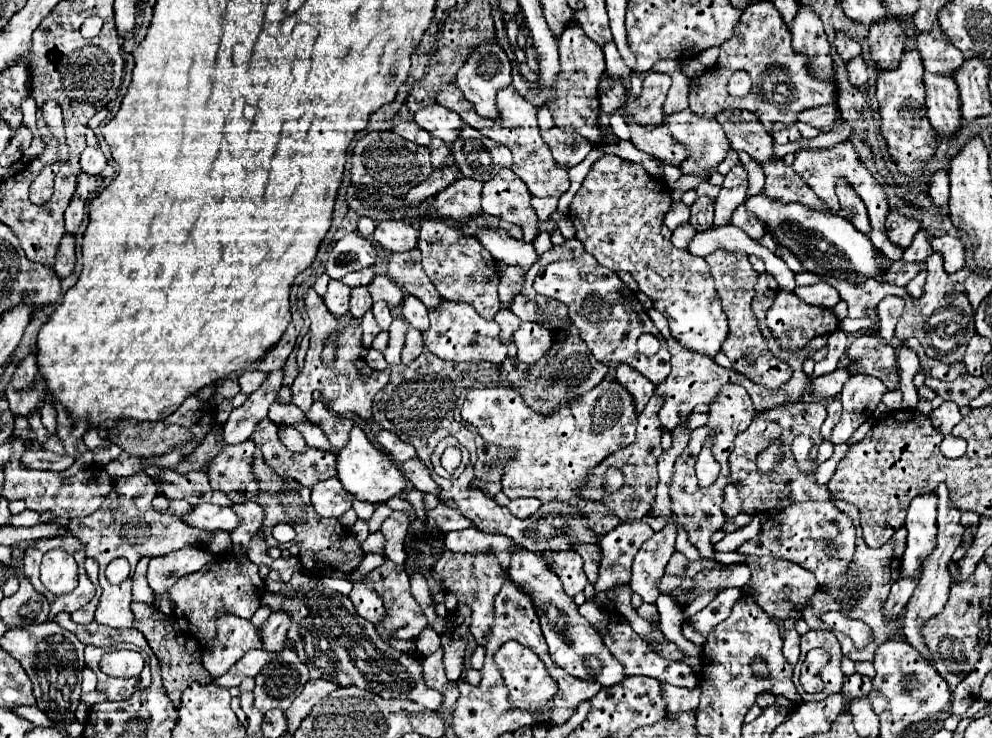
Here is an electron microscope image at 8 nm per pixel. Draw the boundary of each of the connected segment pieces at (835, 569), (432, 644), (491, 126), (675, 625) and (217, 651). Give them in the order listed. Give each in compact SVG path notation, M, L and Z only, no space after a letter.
M833 502L793 504L777 516L771 516L763 524L763 530L755 538L743 542L737 552L795 562L801 568L811 570L819 584L827 584L829 580L845 574L849 568L851 556L855 552L855 526L843 512L833 506Z
M425 628L423 634L417 636L417 644L415 644L415 648L417 648L417 654L421 654L423 658L431 656L439 646L441 646L441 642L439 642L439 634L437 634L433 628Z
M449 84L449 110L459 114L461 120L465 120L471 128L479 130L483 136L487 136L511 150L513 162L515 162L513 172L525 182L531 196L547 198L547 196L561 196L563 192L567 192L569 190L567 170L555 166L549 146L545 144L545 140L541 138L541 132L539 132L537 110L533 106L529 106L529 102L525 102L525 98L521 98L513 90L513 86L509 86L509 90L499 92L497 106L501 110L501 118L499 120L483 120L475 114L473 106L469 106L469 102L465 102L465 96L461 94L461 90L457 90L455 84Z
M659 596L659 600L657 600L657 610L659 610L659 626L661 626L661 630L663 630L663 634L665 634L665 638L667 640L671 640L671 642L675 642L687 656L699 656L701 654L701 648L691 648L691 644L683 638L683 634L681 634L681 626L679 626L679 608L677 608L677 604L673 602L673 598L669 598L669 596Z
M233 614L221 616L217 620L217 638L207 654L203 654L203 666L213 678L217 678L251 648L261 648L259 630L249 620Z

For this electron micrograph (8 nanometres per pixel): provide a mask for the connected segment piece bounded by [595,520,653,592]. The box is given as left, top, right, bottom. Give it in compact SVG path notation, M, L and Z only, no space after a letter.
M633 520L617 526L613 534L601 538L601 566L599 580L595 584L597 592L603 592L607 586L629 582L629 570L633 558L641 544L653 534L651 526L643 520Z

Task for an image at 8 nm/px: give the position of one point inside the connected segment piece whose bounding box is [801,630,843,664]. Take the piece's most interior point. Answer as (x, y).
(816, 638)

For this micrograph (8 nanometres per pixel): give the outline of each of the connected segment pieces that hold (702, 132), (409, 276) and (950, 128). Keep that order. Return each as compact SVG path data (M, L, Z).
M683 110L683 112L671 114L671 116L669 116L669 122L663 124L663 126L667 126L669 132L675 136L675 140L681 142L681 144L691 152L691 156L681 164L681 170L679 170L677 166L667 166L667 164L663 164L663 168L665 168L663 178L665 178L669 184L677 182L677 180L681 178L681 172L683 172L683 174L699 174L699 172L703 172L703 170L711 170L713 166L721 164L721 162L727 158L727 152L731 150L731 144L729 144L725 132L723 132L723 126L721 126L715 118L709 120L709 118L701 118L701 116L693 114L691 110Z
M417 248L403 254L391 254L389 276L397 286L403 288L407 296L419 298L427 310L435 310L435 306L443 302L441 294L437 294L437 288L433 282L429 282L427 274L421 268L421 252Z
M925 72L927 88L927 116L937 136L947 138L961 130L961 100L957 84L951 76Z

